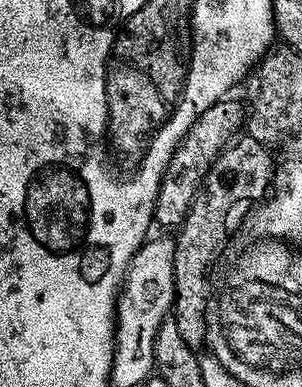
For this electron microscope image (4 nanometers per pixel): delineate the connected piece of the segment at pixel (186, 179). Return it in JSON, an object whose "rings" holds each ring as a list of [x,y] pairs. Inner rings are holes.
{"rings":[[[224,98],[213,106],[209,106],[209,110],[205,110],[205,114],[196,118],[189,134],[185,134],[185,138],[177,146],[177,150],[165,170],[163,181],[159,183],[154,223],[158,227],[159,224],[163,227],[160,229],[171,230],[182,224],[184,218],[187,217],[187,212],[191,209],[191,204],[195,201],[195,193],[199,191],[203,180],[209,174],[213,162],[219,153],[231,143],[236,133],[244,127],[244,105],[242,103],[239,105],[237,101],[231,99]]]}

